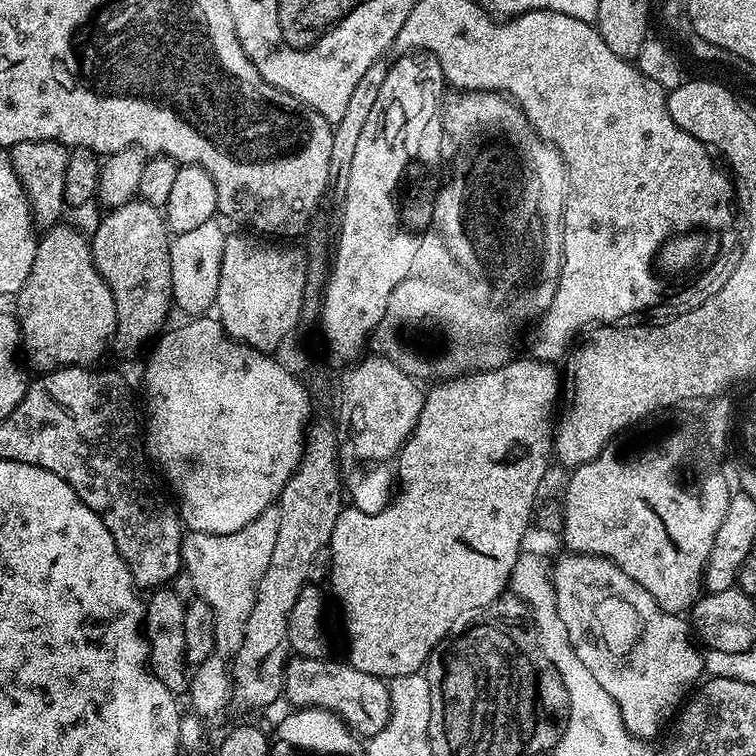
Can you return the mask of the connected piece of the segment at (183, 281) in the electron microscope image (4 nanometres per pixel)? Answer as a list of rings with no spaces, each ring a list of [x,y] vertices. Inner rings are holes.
[[[215,219],[208,220],[195,230],[179,233],[169,243],[170,274],[172,275],[172,299],[177,309],[189,312],[189,317],[203,316],[215,305],[218,294],[218,278],[222,266],[225,229],[216,225]]]

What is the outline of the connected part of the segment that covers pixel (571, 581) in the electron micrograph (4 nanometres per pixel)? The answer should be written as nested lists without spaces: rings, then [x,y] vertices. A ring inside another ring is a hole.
[[[564,554],[560,561],[555,561],[554,567],[551,569],[551,579],[556,595],[556,609],[562,618],[562,623],[566,625],[568,641],[574,646],[582,666],[586,666],[586,670],[590,670],[590,674],[594,674],[598,686],[602,686],[602,690],[606,690],[606,694],[610,694],[610,698],[614,698],[614,702],[622,714],[622,722],[626,726],[626,730],[637,738],[649,738],[648,736],[654,735],[660,727],[663,729],[677,715],[681,705],[689,699],[690,693],[697,687],[698,681],[701,679],[700,671],[705,671],[706,668],[705,657],[703,655],[700,657],[701,649],[694,643],[689,621],[683,615],[662,610],[658,606],[658,602],[654,602],[654,598],[650,598],[650,594],[646,590],[642,590],[642,586],[638,586],[638,582],[634,582],[634,578],[630,578],[630,574],[626,574],[607,556]]]

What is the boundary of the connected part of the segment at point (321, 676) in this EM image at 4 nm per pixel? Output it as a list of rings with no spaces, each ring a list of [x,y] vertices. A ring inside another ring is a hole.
[[[293,655],[284,665],[283,699],[289,700],[296,708],[321,708],[333,712],[357,736],[370,738],[381,732],[390,718],[388,685],[381,677],[366,674],[343,659],[340,660]]]

